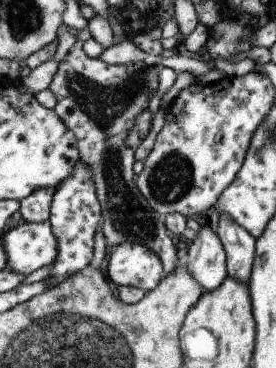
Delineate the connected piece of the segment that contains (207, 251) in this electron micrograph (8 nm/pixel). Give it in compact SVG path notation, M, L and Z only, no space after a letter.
M201 220L200 228L196 232L187 249L186 268L191 272L192 278L199 282L203 293L214 290L226 276L225 254L210 222Z

